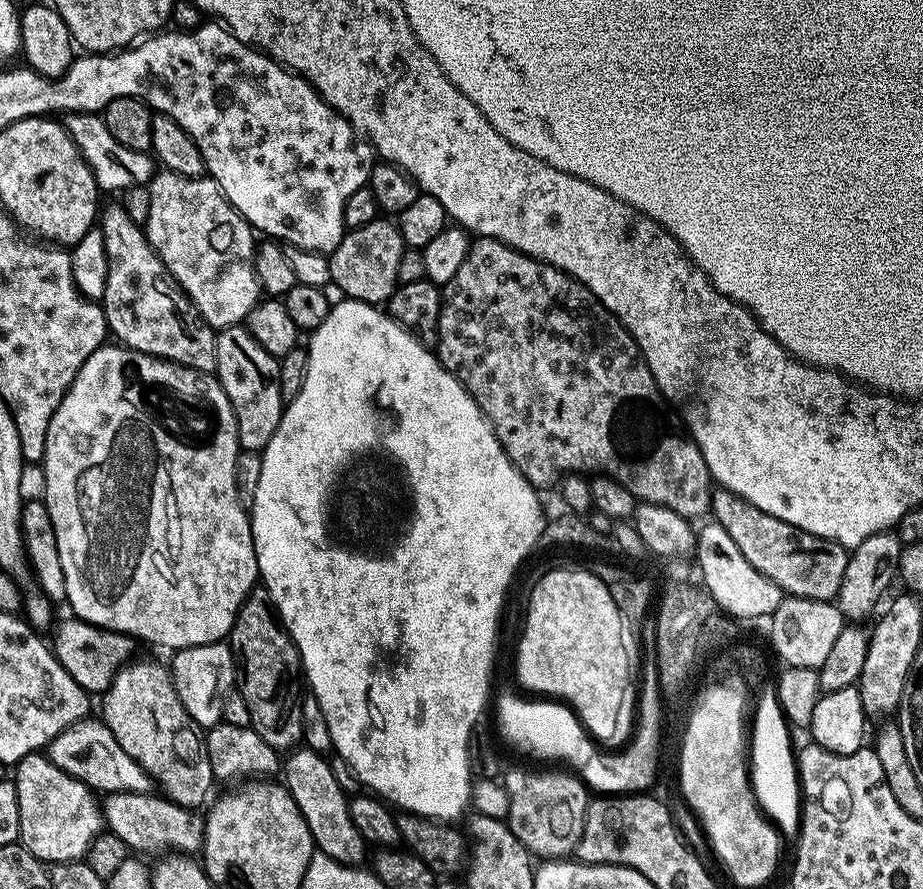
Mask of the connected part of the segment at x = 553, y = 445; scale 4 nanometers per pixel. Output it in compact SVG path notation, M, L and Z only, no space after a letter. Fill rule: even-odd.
M489 236L473 239L466 254L466 262L462 262L462 267L454 273L454 278L450 278L450 282L443 285L436 339L436 359L471 394L483 412L484 419L491 424L492 433L498 438L502 450L508 455L512 465L532 483L533 488L543 490L552 483L553 487L565 474L607 474L622 482L622 486L626 486L626 490L630 490L630 494L636 497L637 501L666 506L674 510L674 514L685 516L689 522L699 521L709 515L714 481L708 473L702 450L686 431L673 405L665 400L632 335L620 325L619 318L613 312L608 312L606 306L602 306L602 302L582 282L573 280L565 272L544 263L543 260L533 260L531 256L525 256L500 240Z

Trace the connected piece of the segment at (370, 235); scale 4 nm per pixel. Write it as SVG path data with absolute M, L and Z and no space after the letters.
M388 218L347 229L340 245L330 253L332 284L340 287L349 300L361 300L363 304L377 306L387 305L396 285L400 283L398 262L402 262L405 247L399 227Z

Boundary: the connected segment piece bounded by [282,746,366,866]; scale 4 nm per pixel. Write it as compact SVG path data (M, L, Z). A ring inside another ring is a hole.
M306 746L297 747L287 759L282 764L282 783L294 798L302 818L306 818L313 845L338 862L353 866L363 865L366 842L362 834L354 828L354 822L350 822L349 797L342 786L338 786L338 778L334 778L331 763L321 753Z

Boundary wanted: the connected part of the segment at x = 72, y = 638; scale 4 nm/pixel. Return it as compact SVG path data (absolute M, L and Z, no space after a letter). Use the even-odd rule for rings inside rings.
M67 618L60 625L57 623L56 637L50 640L56 661L63 666L66 674L78 682L90 694L103 694L108 691L120 669L133 659L132 651L138 647L137 641L131 636L115 632L109 628L99 628L85 620Z

